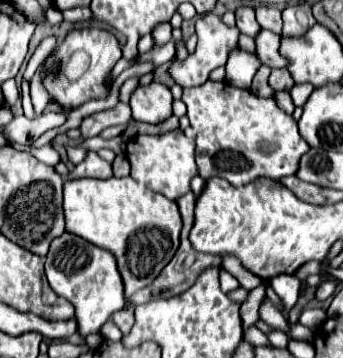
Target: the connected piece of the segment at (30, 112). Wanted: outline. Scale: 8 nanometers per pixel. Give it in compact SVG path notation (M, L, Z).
M23 79L21 84L21 102L24 111L24 115L29 119L35 119L38 116L35 114L31 97L30 97L30 83Z

